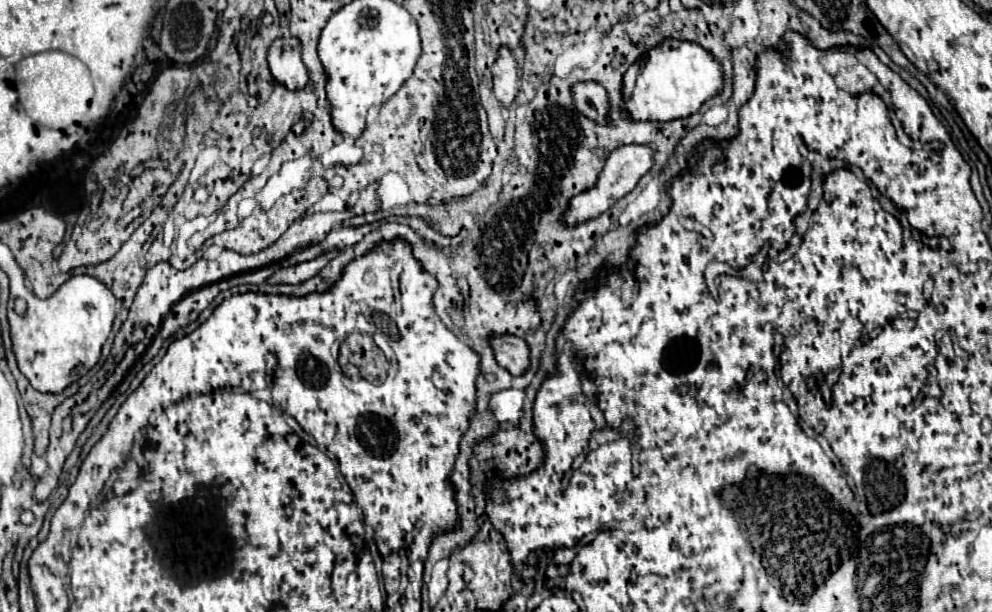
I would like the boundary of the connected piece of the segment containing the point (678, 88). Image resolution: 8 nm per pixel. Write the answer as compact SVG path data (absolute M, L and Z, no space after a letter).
M663 40L623 74L623 104L637 122L669 122L695 114L705 100L719 94L721 84L721 66L707 50L691 42Z

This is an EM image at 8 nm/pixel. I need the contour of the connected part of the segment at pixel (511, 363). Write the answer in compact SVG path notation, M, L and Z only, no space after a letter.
M493 334L489 338L489 344L493 348L497 364L513 376L519 376L529 368L529 348L525 340L519 340L511 334Z

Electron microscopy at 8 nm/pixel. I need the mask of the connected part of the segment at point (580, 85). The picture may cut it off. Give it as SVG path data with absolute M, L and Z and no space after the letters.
M577 82L571 88L573 104L595 122L607 120L607 92L599 82Z

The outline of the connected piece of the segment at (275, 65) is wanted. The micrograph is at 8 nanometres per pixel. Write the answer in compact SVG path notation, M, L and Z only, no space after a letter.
M277 38L269 48L267 60L271 74L279 84L299 90L309 82L309 72L301 58L301 42L297 38Z

